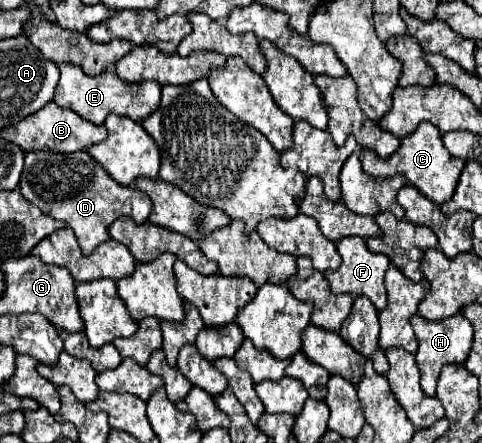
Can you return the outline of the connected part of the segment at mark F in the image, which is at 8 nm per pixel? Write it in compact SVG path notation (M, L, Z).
M346 236L342 240L338 240L336 244L338 254L342 256L342 264L338 270L334 272L326 272L324 276L330 282L330 290L336 292L350 292L354 296L368 296L372 300L372 304L376 306L378 312L382 312L386 308L386 288L384 288L384 274L390 266L390 258L386 254L374 254L368 250L366 240L360 236Z

